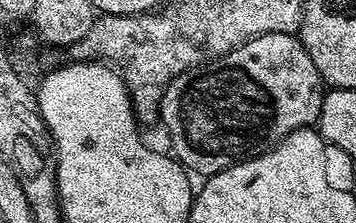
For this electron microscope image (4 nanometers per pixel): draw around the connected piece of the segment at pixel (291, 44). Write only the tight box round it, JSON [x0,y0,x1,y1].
[159,33,325,179]

